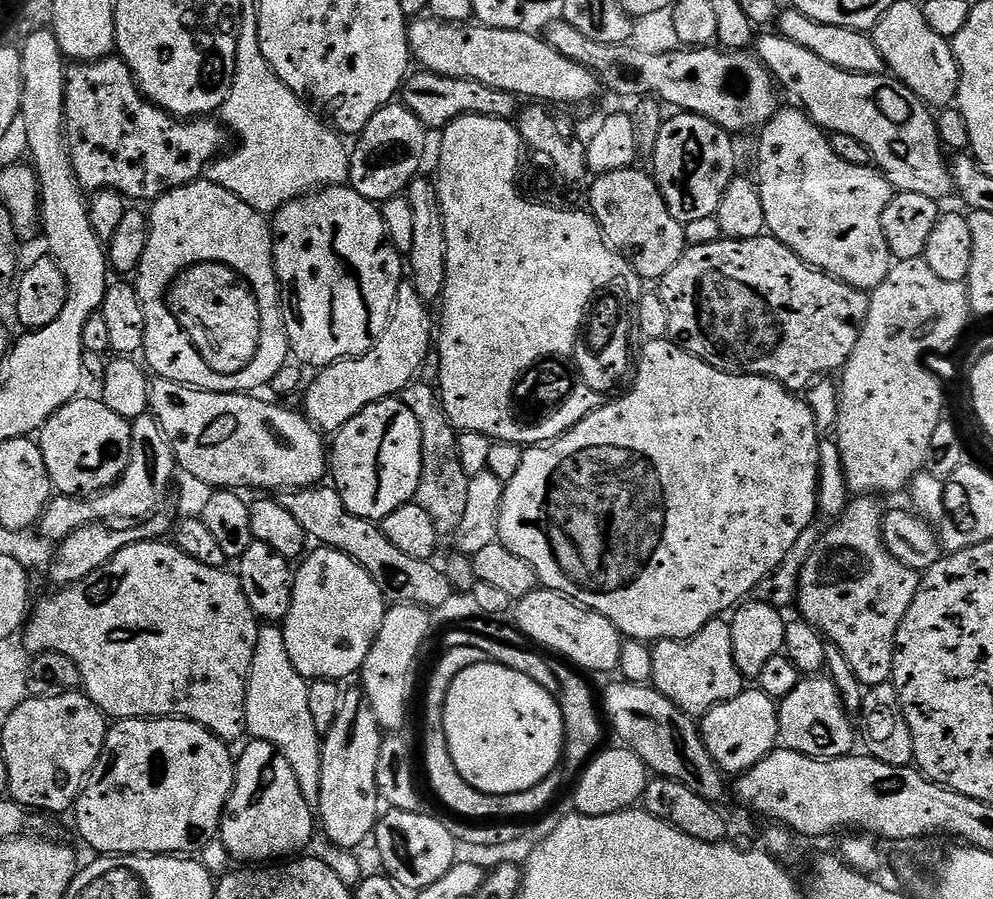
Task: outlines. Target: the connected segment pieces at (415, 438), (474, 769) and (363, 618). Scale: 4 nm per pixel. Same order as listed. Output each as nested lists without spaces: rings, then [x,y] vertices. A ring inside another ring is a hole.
[[[393,398],[390,400],[379,400],[377,404],[366,406],[366,410],[362,410],[354,418],[350,418],[350,422],[346,422],[340,427],[340,431],[335,433],[333,442],[330,444],[330,480],[334,485],[336,492],[341,496],[342,502],[345,503],[345,510],[351,515],[356,515],[360,519],[366,519],[373,522],[379,522],[387,518],[390,514],[394,514],[394,510],[398,510],[401,506],[409,503],[415,497],[418,486],[420,485],[420,475],[422,474],[422,430],[418,418],[414,418],[414,413],[410,411],[410,406],[406,406],[403,399]]]
[[[481,662],[470,666],[469,669],[462,670],[462,674],[458,674],[458,678],[454,678],[454,682],[446,694],[446,702],[444,703],[444,740],[449,743],[450,757],[453,759],[454,766],[457,767],[457,772],[469,783],[469,786],[473,787],[474,790],[484,792],[488,796],[507,797],[517,795],[520,792],[528,792],[531,788],[538,787],[557,771],[558,765],[565,755],[564,738],[563,712],[560,709],[557,697],[553,693],[547,692],[532,678],[528,678],[526,674],[518,673],[516,670],[507,668],[502,664]]]
[[[320,546],[316,550],[317,552],[309,551],[299,565],[301,568],[295,569],[292,581],[292,605],[282,622],[284,641],[290,662],[294,662],[294,670],[298,670],[298,674],[302,674],[305,680],[344,682],[347,676],[355,677],[364,667],[366,654],[370,654],[372,649],[372,640],[369,638],[376,637],[384,621],[386,599],[375,584],[374,578],[358,561],[352,560],[346,553],[334,548]],[[352,624],[360,624],[360,629],[352,628]],[[312,636],[348,636],[348,644],[339,644],[336,640],[328,640],[323,644]]]

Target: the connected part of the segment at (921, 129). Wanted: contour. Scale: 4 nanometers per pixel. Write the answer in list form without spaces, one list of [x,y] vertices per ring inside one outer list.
[[[779,34],[757,35],[754,52],[765,68],[793,96],[799,107],[819,128],[838,136],[849,136],[868,149],[875,167],[887,176],[893,189],[924,192],[943,198],[953,195],[952,169],[940,143],[933,109],[891,74],[858,74],[830,66],[798,42]]]

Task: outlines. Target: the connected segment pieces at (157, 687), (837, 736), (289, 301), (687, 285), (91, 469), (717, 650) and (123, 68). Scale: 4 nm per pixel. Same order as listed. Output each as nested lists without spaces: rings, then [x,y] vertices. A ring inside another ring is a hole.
[[[141,540],[138,544],[127,544],[118,554],[112,556],[112,561],[99,572],[88,577],[87,580],[77,584],[69,584],[67,588],[61,588],[55,594],[48,596],[40,605],[31,609],[29,618],[25,623],[23,636],[24,645],[31,654],[41,652],[58,652],[68,656],[78,666],[80,682],[84,695],[89,696],[98,706],[105,717],[113,721],[118,720],[193,720],[195,724],[201,724],[207,732],[223,742],[245,739],[248,723],[246,722],[246,690],[250,678],[250,666],[254,662],[254,646],[258,642],[258,634],[261,625],[258,618],[252,612],[248,604],[246,594],[240,585],[239,575],[223,572],[220,568],[211,568],[211,563],[196,559],[188,555],[183,547],[168,542],[154,540]]]
[[[804,678],[786,698],[779,701],[780,739],[785,748],[806,754],[815,760],[838,760],[849,755],[848,731],[852,724],[843,698],[832,679]],[[823,679],[823,680],[820,680]]]
[[[329,186],[283,204],[270,227],[272,263],[280,279],[280,303],[291,355],[301,365],[319,370],[370,351],[390,322],[398,286],[406,276],[401,253],[388,242],[380,208],[350,186]]]
[[[771,234],[746,238],[745,240],[721,238],[709,244],[694,244],[685,247],[682,258],[678,258],[678,262],[664,275],[664,279],[659,281],[658,295],[666,306],[666,314],[670,314],[667,339],[671,340],[672,343],[689,352],[691,356],[707,360],[710,366],[714,366],[718,370],[736,372],[740,376],[769,376],[771,380],[777,380],[789,390],[807,389],[813,382],[832,374],[828,372],[839,373],[850,356],[854,354],[864,320],[868,317],[869,293],[867,291],[852,288],[838,277],[829,276],[827,272],[813,268],[801,256],[794,254],[794,250],[787,248],[783,242]]]
[[[77,398],[62,406],[38,433],[53,489],[59,495],[73,498],[91,498],[118,484],[130,462],[131,423],[114,414],[103,399],[84,399]]]
[[[727,619],[712,620],[689,640],[657,640],[651,650],[654,658],[651,683],[657,692],[674,702],[676,708],[693,718],[703,717],[711,708],[717,708],[745,691],[745,677],[734,662],[732,626]]]
[[[116,54],[106,56],[103,60],[76,62],[67,69],[64,77],[64,130],[68,138],[68,150],[72,154],[72,165],[76,171],[76,177],[81,189],[88,194],[95,194],[105,190],[119,192],[121,196],[132,202],[140,202],[136,200],[152,202],[155,201],[157,196],[163,196],[169,188],[181,188],[183,184],[191,184],[193,180],[201,179],[205,175],[208,165],[225,151],[224,143],[227,142],[229,136],[225,125],[219,119],[177,118],[171,112],[164,112],[156,107],[152,101],[145,100],[143,92],[137,88],[136,80],[128,69],[128,63],[120,59],[119,55]]]

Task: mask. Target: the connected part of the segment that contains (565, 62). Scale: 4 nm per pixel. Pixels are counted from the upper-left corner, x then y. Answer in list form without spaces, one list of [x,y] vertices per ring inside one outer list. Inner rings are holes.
[[[416,18],[408,26],[408,44],[412,48],[415,63],[421,69],[436,72],[439,76],[453,76],[474,82],[482,82],[491,88],[506,90],[517,98],[524,98],[532,102],[552,102],[561,100],[564,104],[580,104],[588,100],[598,89],[598,77],[590,68],[558,54],[554,46],[550,46],[547,39],[531,36],[528,30],[498,30],[485,28],[475,22],[449,22],[435,18]]]

